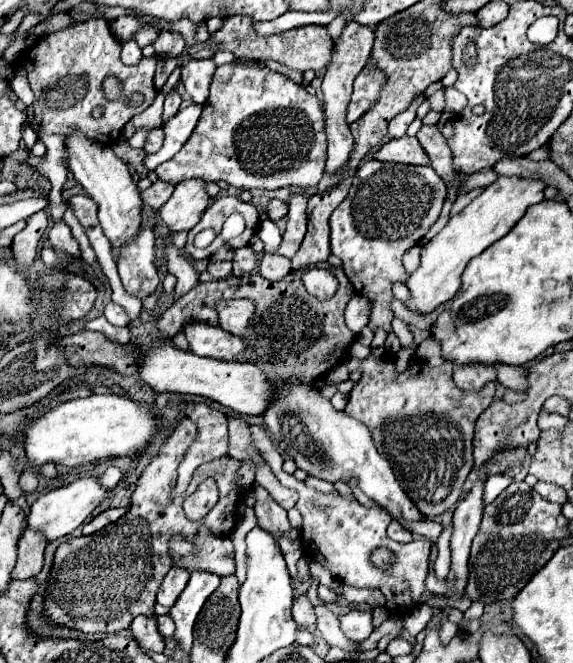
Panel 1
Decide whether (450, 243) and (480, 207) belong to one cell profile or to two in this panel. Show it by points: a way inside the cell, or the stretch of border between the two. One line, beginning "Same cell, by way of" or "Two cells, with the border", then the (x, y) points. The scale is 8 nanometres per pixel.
Same cell, by way of (472, 226)

